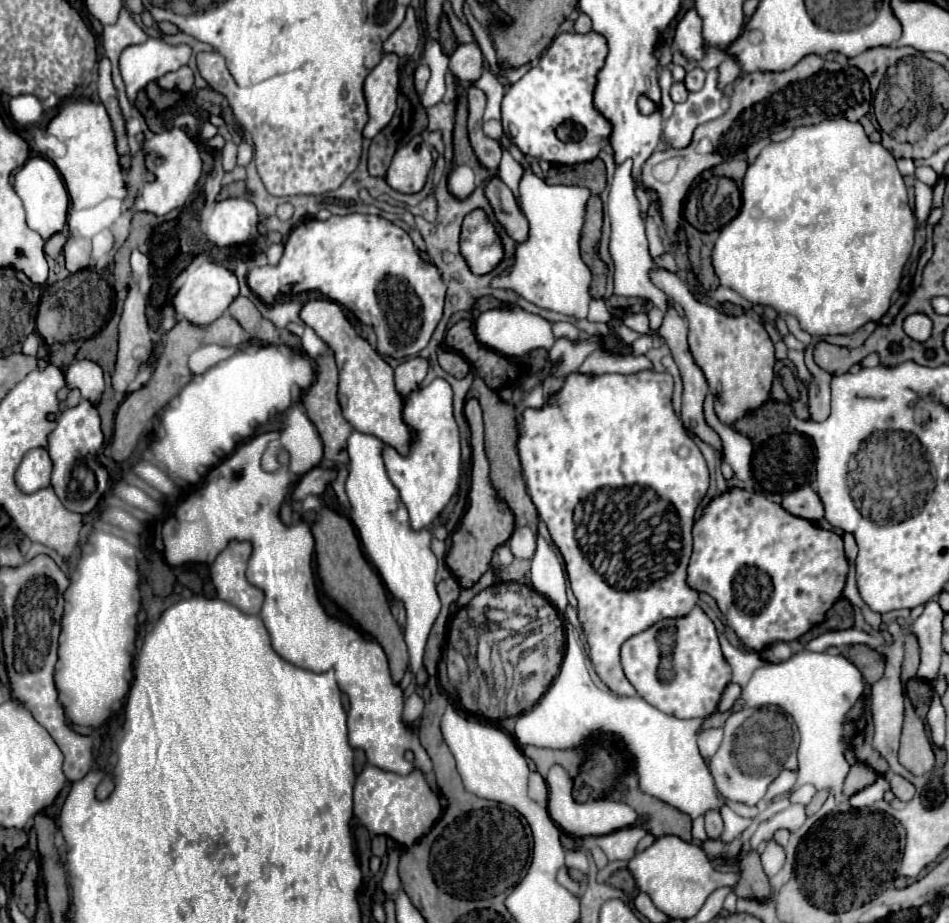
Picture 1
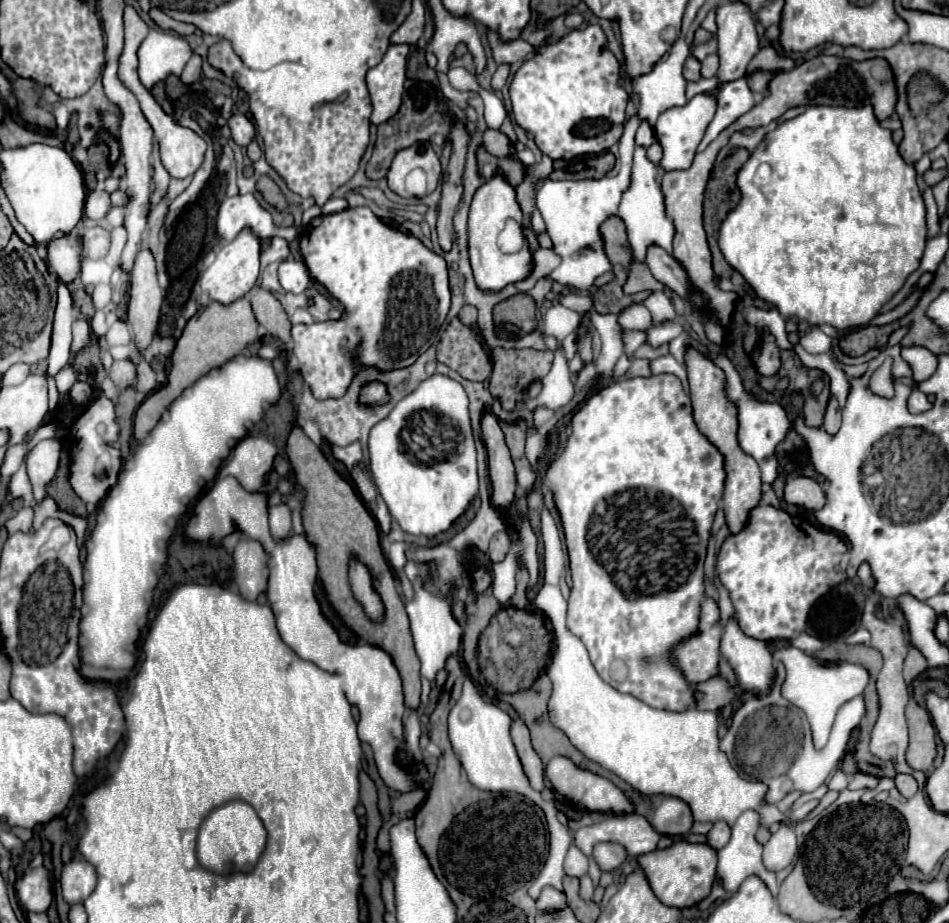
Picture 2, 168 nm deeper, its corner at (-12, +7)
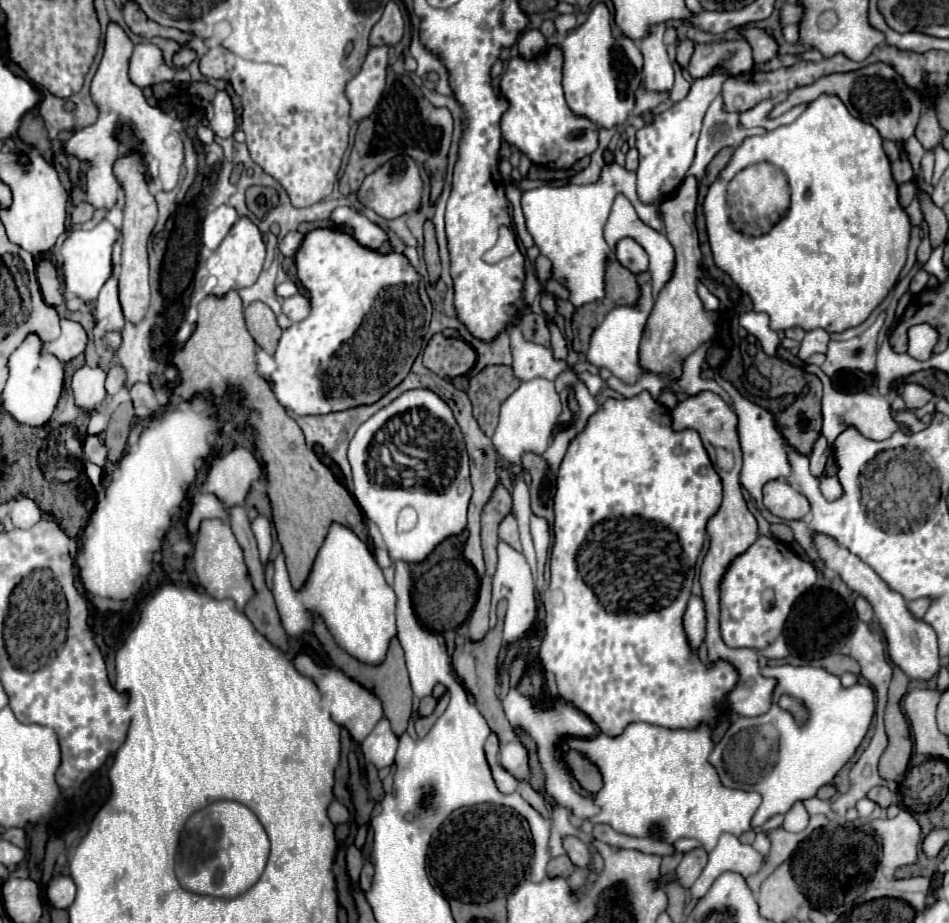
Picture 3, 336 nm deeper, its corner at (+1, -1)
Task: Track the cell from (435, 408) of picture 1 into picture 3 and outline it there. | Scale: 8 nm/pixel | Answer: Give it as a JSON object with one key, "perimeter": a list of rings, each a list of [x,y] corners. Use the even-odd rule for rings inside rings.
{"perimeter":[[[410,389],[406,393],[402,393],[398,399],[394,399],[388,407],[380,409],[376,415],[372,415],[368,421],[364,421],[356,433],[376,433],[378,427],[382,427],[388,419],[392,419],[394,415],[400,415],[400,413],[412,413],[412,427],[418,429],[418,447],[422,451],[426,451],[426,467],[432,475],[438,475],[438,483],[432,485],[432,487],[384,487],[384,485],[376,485],[372,483],[370,479],[370,469],[368,469],[368,451],[354,451],[354,445],[352,445],[352,451],[348,451],[348,459],[350,459],[350,465],[352,465],[352,477],[354,477],[354,497],[358,501],[358,505],[362,507],[362,511],[366,513],[366,517],[370,521],[374,521],[382,533],[382,539],[388,547],[388,553],[394,561],[402,559],[402,561],[408,561],[408,563],[418,563],[422,559],[426,559],[430,555],[430,551],[446,537],[450,535],[458,535],[460,531],[464,531],[466,527],[466,509],[468,509],[468,501],[470,501],[470,495],[472,495],[472,485],[470,485],[470,479],[468,479],[468,453],[466,453],[466,445],[462,441],[462,433],[460,433],[460,427],[452,415],[452,409],[448,407],[446,401],[442,401],[434,391],[430,389]],[[420,415],[430,415],[430,419],[438,419],[440,427],[432,427],[432,425],[426,425],[424,419],[420,419]],[[410,507],[414,513],[416,513],[416,521],[414,525],[402,529],[400,527],[400,515],[402,511]]]}

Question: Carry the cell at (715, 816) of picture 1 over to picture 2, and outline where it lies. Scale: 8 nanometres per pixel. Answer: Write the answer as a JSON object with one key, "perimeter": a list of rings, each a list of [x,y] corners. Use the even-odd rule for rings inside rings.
{"perimeter":[[[715,823],[713,829],[707,833],[707,845],[709,845],[711,849],[719,851],[721,847],[727,845],[729,837],[731,837],[731,829],[727,827],[727,823]]]}

